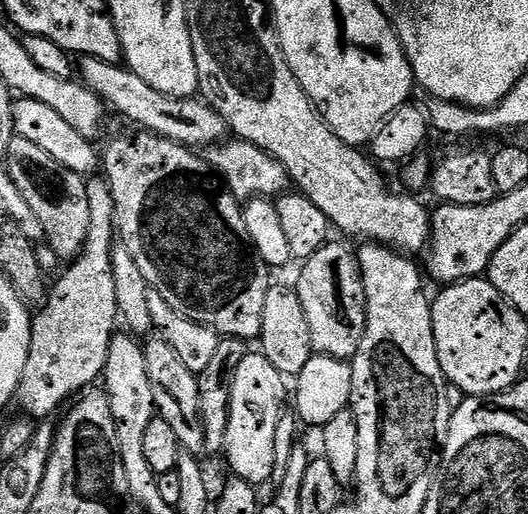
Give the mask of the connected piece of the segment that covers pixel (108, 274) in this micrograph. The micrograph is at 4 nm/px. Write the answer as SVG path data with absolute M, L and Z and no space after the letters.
M94 176L86 183L86 191L88 192L88 212L90 213L90 224L88 226L88 240L84 244L82 253L77 258L69 263L70 266L66 270L66 275L59 280L58 283L51 285L48 290L47 299L44 307L39 314L33 315L30 324L30 347L28 348L28 364L24 364L24 372L20 376L20 384L18 385L18 392L16 395L16 406L19 406L23 415L29 416L35 420L46 420L58 410L58 406L65 407L75 396L81 395L87 388L93 387L94 382L103 377L106 361L108 360L108 344L112 344L116 333L116 327L119 325L120 315L118 313L118 305L116 304L116 276L114 275L114 248L116 245L116 219L114 216L114 196L110 191L110 184L106 181L105 177Z

